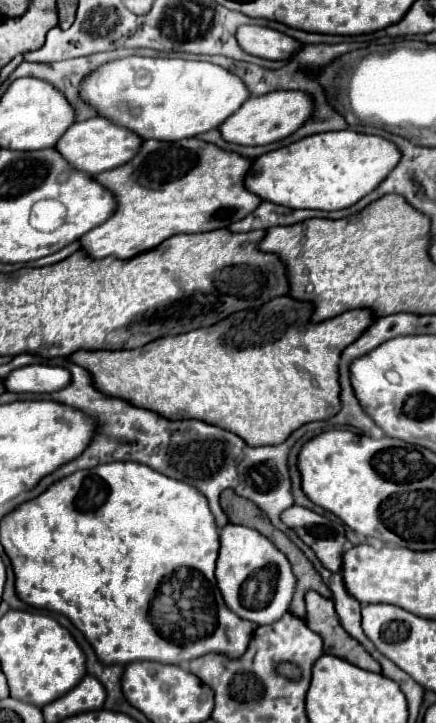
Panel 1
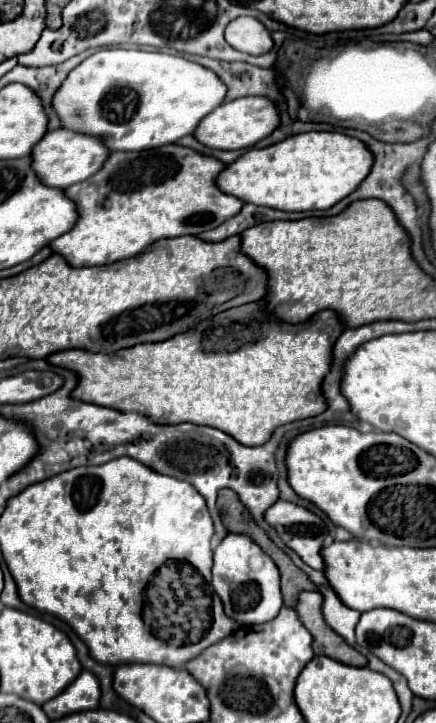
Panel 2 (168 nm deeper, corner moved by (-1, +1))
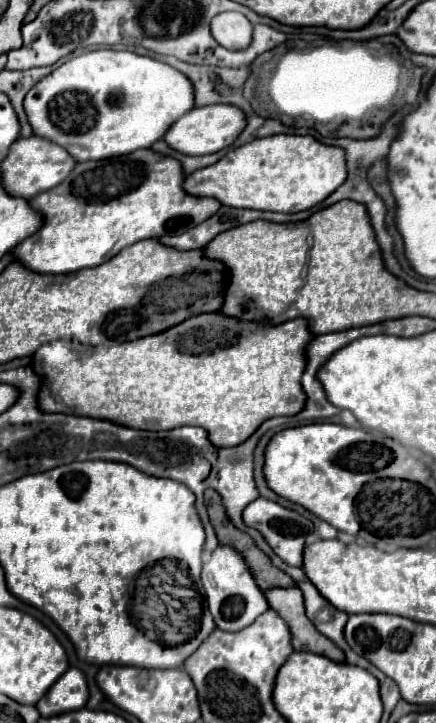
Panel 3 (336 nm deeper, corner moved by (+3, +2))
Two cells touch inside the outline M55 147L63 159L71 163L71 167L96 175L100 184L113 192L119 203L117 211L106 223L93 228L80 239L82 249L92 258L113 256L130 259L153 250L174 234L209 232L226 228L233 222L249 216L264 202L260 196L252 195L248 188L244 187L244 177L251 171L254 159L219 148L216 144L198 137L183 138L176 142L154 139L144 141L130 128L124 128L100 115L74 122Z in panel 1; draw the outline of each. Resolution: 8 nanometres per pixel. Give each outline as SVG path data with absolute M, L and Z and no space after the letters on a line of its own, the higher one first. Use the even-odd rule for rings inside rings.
M100 115L85 121L74 122L61 136L55 147L62 154L63 159L71 163L71 167L87 174L97 175L127 164L137 156L143 142L144 139L130 128L124 128Z
M198 137L183 138L176 142L154 139L144 141L137 156L127 164L96 175L100 184L113 192L119 207L106 223L93 228L81 237L82 249L92 258L113 256L130 259L153 250L174 234L209 232L243 220L243 217L249 216L264 202L260 196L252 195L248 188L244 187L244 177L251 171L253 162L252 158L219 148L216 144Z

